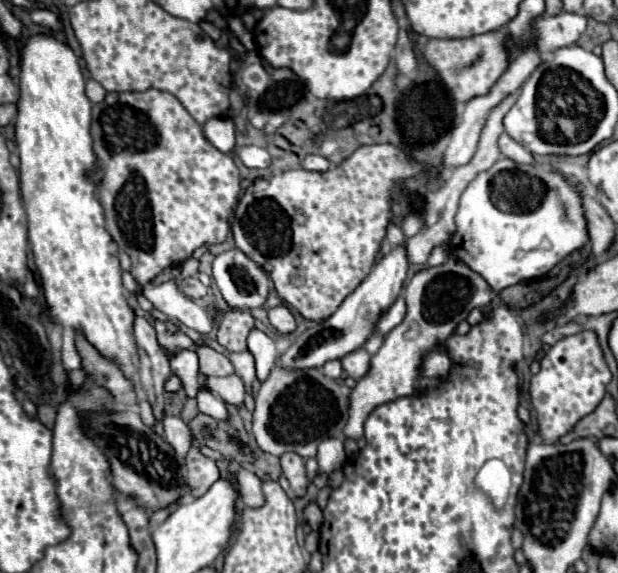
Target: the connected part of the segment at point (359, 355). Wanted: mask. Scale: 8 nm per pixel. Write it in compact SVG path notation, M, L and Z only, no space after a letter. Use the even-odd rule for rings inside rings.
M361 348L361 350L353 350L353 354L345 354L345 358L341 358L341 364L343 364L343 370L347 372L347 376L359 380L361 376L367 374L369 360L371 360L371 356L367 354L365 348Z

